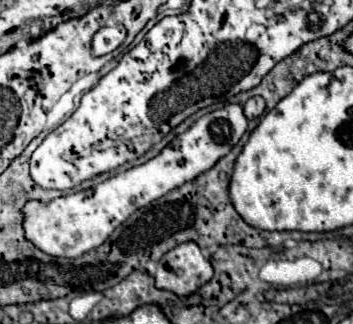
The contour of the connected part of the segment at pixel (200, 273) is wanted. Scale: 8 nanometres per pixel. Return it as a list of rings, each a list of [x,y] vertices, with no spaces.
[[[184,242],[172,248],[158,262],[156,288],[170,290],[176,296],[188,296],[212,278],[212,264],[202,256],[196,242]]]

